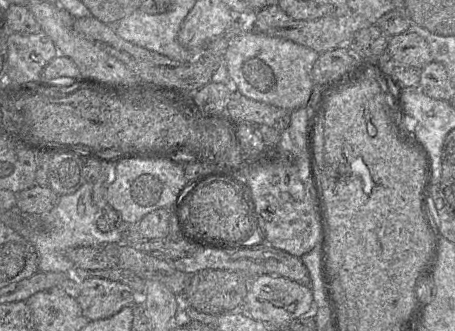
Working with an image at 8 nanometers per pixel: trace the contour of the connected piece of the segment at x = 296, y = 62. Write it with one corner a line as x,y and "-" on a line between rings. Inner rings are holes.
245,28
227,47
223,60
232,86
245,97
292,111
308,105
314,83
312,67
319,53
279,37

